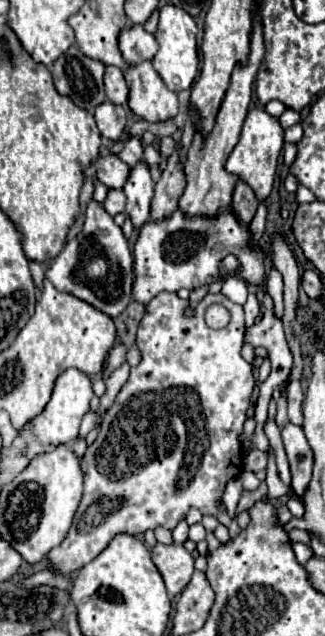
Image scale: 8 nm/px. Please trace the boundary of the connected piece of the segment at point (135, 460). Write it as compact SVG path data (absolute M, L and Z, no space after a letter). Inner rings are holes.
M162 292L152 302L148 302L148 306L146 306L146 314L144 314L144 318L140 322L140 328L138 328L138 334L136 334L136 346L142 352L142 362L136 368L132 368L128 382L122 386L122 390L118 392L114 404L108 408L108 412L104 416L104 422L100 426L100 434L98 434L96 442L92 446L88 446L84 458L80 460L80 466L82 466L82 472L84 472L84 496L82 496L82 502L80 502L78 512L74 516L74 524L70 528L70 534L66 536L66 540L60 546L50 550L50 554L48 554L48 560L54 564L56 572L74 574L78 568L82 568L84 564L92 562L110 544L110 540L116 534L142 536L146 530L154 530L156 526L164 526L168 530L174 530L178 526L178 522L182 522L186 518L190 508L198 508L202 514L216 516L222 510L222 506L224 506L222 496L224 496L226 484L232 478L240 476L240 472L242 472L240 434L242 434L242 426L244 426L244 420L246 420L246 410L250 406L250 394L252 394L252 388L254 388L252 368L240 354L242 352L242 344L244 344L244 332L246 332L244 310L242 310L240 304L234 304L232 300L228 300L222 294L206 294L204 300L194 308L194 316L186 316L186 306L188 306L188 302L178 298L174 292ZM212 304L222 304L230 312L230 322L222 330L212 330L204 322L206 306L212 306Z

